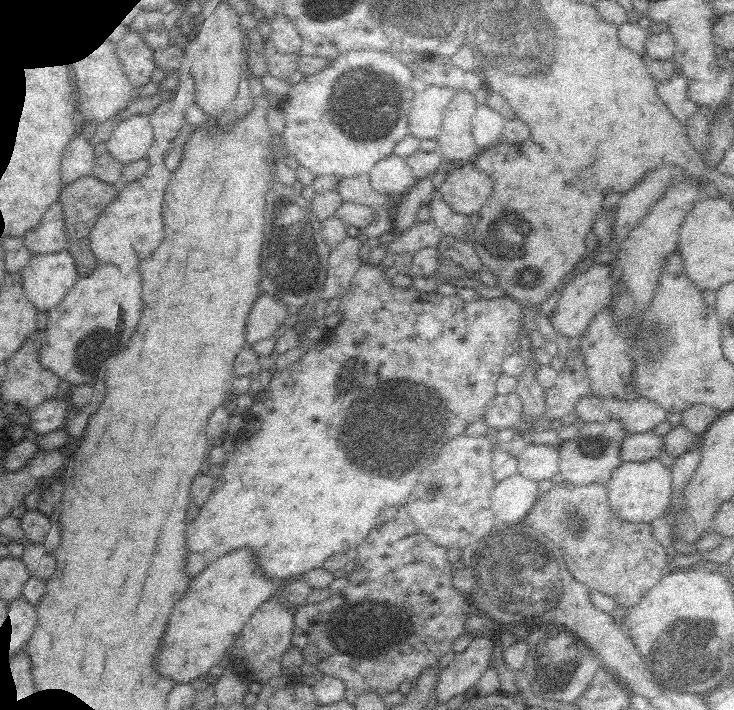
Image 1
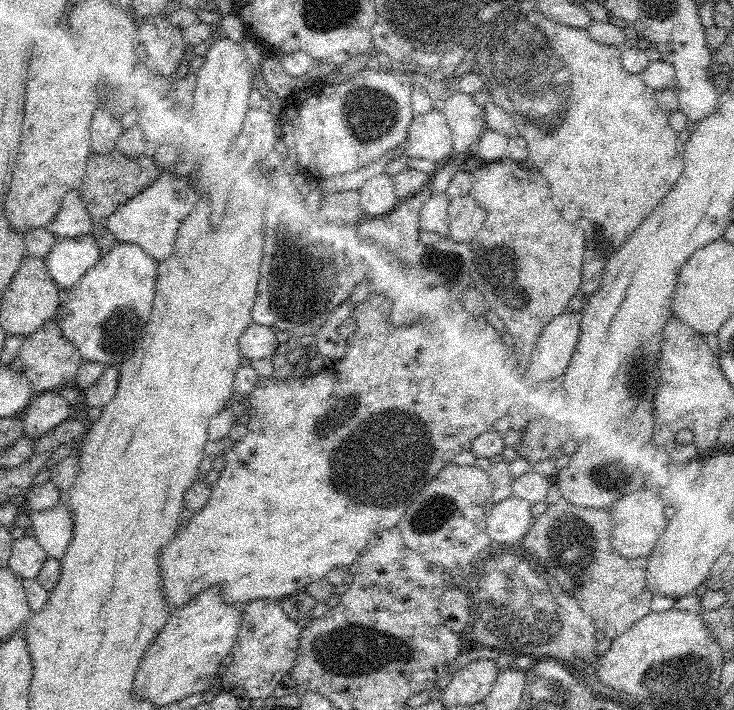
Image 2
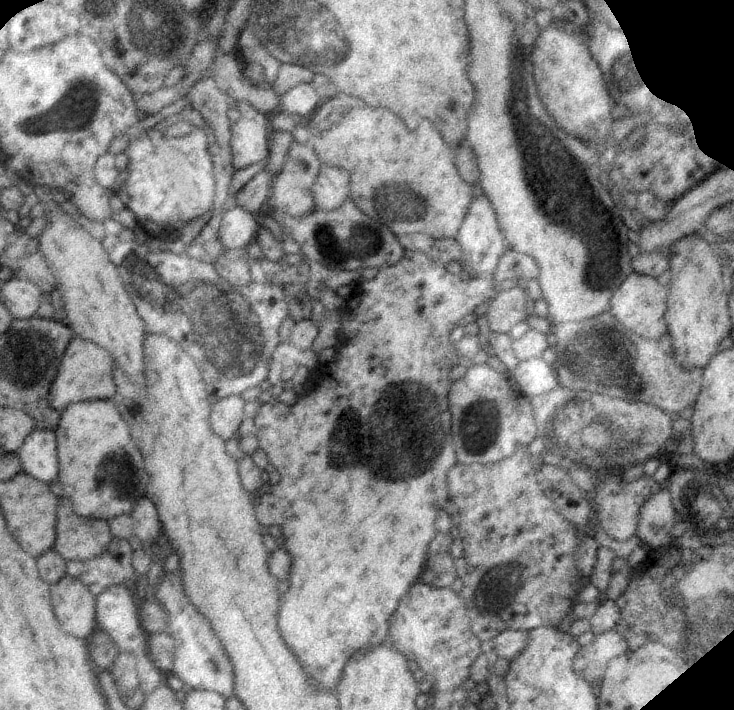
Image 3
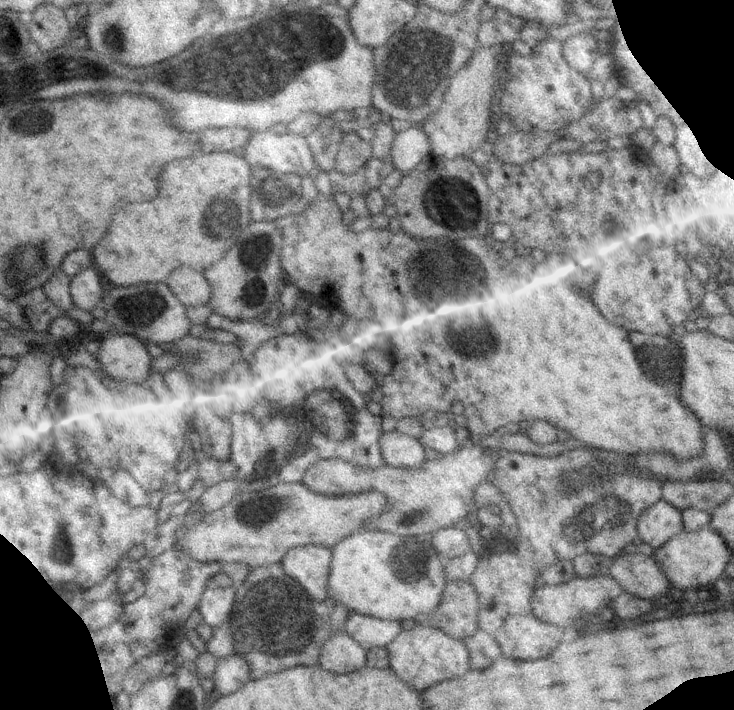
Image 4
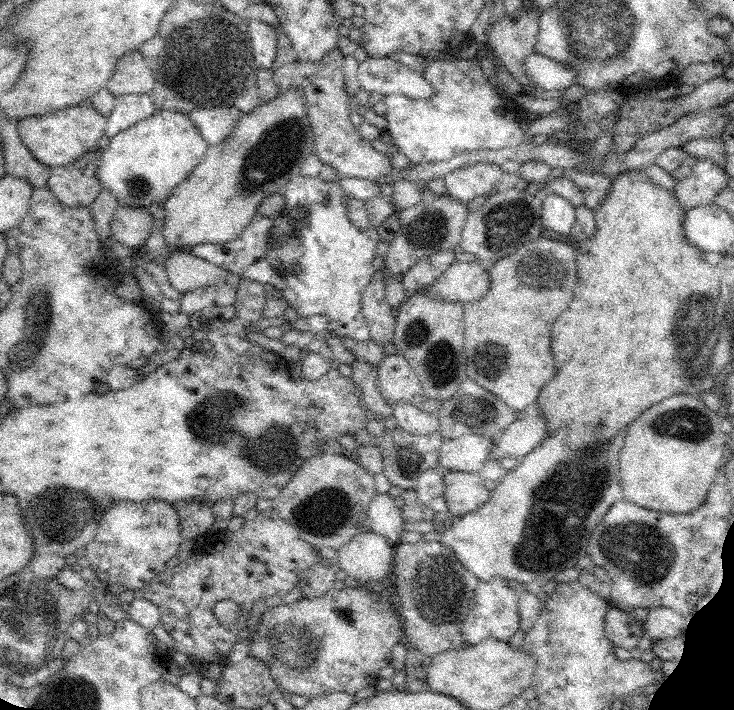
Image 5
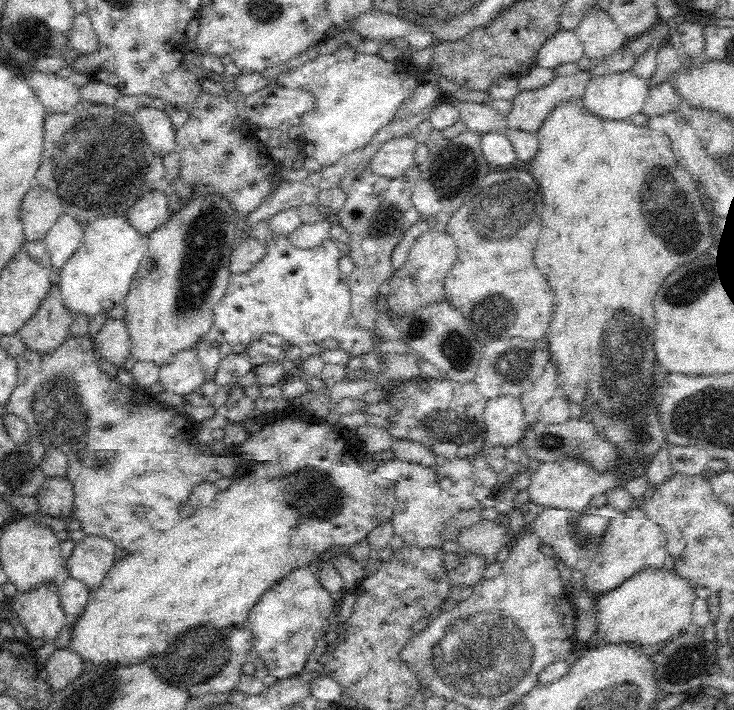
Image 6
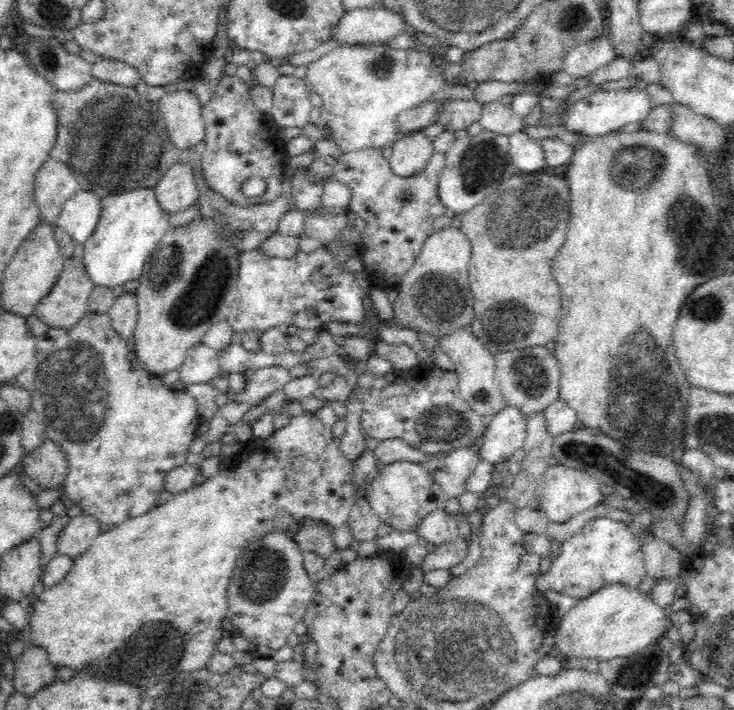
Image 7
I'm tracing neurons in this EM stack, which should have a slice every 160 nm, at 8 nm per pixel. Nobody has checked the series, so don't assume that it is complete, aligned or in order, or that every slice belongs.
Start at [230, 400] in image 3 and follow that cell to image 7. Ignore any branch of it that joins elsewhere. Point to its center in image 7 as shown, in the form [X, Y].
[201, 364]

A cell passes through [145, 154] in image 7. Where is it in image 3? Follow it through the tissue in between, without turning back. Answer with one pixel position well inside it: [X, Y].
[19, 366]

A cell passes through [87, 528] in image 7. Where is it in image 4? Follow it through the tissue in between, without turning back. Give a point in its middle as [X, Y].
[659, 523]

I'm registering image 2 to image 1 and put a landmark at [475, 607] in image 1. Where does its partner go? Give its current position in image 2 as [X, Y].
[469, 632]

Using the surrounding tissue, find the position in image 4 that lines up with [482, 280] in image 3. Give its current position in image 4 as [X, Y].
[308, 162]

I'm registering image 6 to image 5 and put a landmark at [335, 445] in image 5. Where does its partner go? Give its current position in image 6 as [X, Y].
[394, 453]

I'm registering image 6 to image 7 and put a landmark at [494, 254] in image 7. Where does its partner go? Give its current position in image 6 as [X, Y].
[477, 254]

